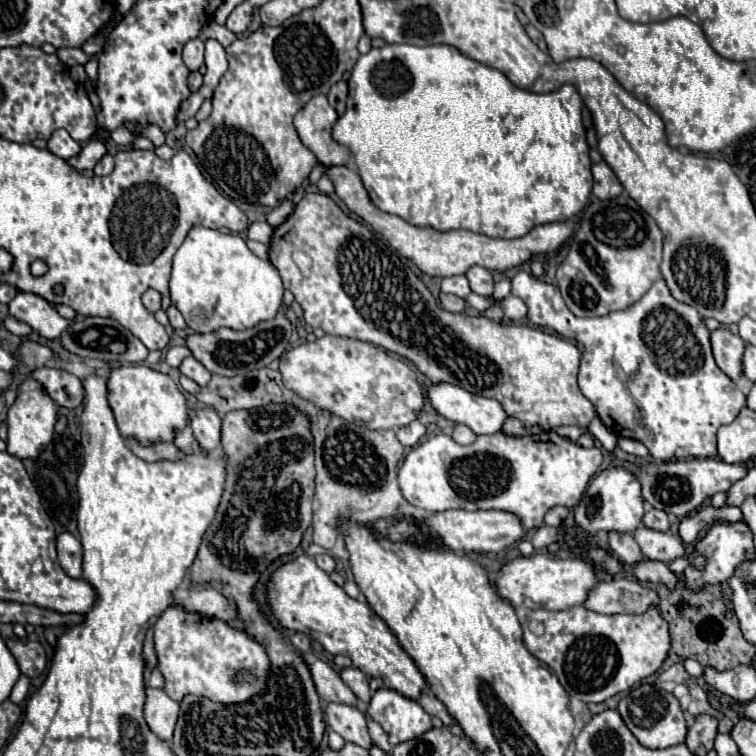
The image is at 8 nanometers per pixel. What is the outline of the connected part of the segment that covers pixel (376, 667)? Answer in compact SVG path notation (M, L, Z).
M307 555L297 557L295 561L287 561L285 565L281 565L271 581L269 581L269 601L273 607L275 617L279 619L279 623L285 629L293 629L293 631L301 631L311 635L313 639L317 639L327 653L337 655L337 653L349 653L353 667L361 669L363 673L367 673L369 677L379 677L385 687L389 689L397 689L397 693L401 693L403 697L409 699L419 699L423 691L429 691L429 683L425 681L423 673L417 669L415 661L403 651L403 647L399 645L397 637L393 635L393 631L387 627L387 623L375 615L375 611L367 605L361 603L357 599L351 599L339 585L335 585L329 575L325 571L321 571L313 559L309 559Z

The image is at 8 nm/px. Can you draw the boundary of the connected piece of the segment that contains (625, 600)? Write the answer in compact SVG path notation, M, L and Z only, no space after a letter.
M611 579L601 581L587 597L585 607L597 613L623 613L623 615L641 615L649 607L659 607L661 599L655 589L639 581L629 579Z

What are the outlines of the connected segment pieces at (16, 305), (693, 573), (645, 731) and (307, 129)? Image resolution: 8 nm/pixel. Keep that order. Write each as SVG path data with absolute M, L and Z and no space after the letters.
M17 293L15 299L9 303L9 313L21 321L27 321L41 337L53 341L65 331L71 321L61 317L53 305L49 305L43 297L31 293Z
M739 521L739 523L715 523L709 533L705 535L705 539L701 539L697 543L697 553L703 553L707 557L707 565L703 571L697 571L693 567L687 567L685 569L685 583L689 589L699 589L703 587L705 583L723 583L727 581L735 567L739 567L745 559L753 559L755 553L753 553L753 533L751 529Z
M641 683L639 687L631 689L619 701L619 713L621 713L623 721L625 721L625 725L629 727L629 731L637 737L637 741L643 747L665 749L665 747L685 743L687 721L685 721L685 715L683 715L679 699L669 691L663 691L663 689L659 689L655 685L649 685L649 683Z
M315 95L293 119L303 145L315 153L321 165L345 165L349 149L333 141L331 129L337 121L337 111L329 105L325 95Z

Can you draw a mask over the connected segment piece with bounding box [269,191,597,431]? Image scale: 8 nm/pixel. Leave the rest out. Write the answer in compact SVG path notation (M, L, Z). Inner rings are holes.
M309 191L295 207L295 213L291 213L279 229L275 227L269 243L269 261L279 271L285 289L295 295L309 327L319 327L327 335L375 343L391 353L397 353L399 357L411 361L431 385L451 383L473 395L497 399L505 405L507 415L519 419L527 427L539 425L543 431L551 431L561 425L589 427L597 413L593 403L585 399L577 387L581 353L574 341L527 325L495 323L485 315L469 317L445 311L427 285L385 243L387 241L375 235L361 219L353 219L341 211L329 195ZM505 383L513 383L511 397L503 395Z

